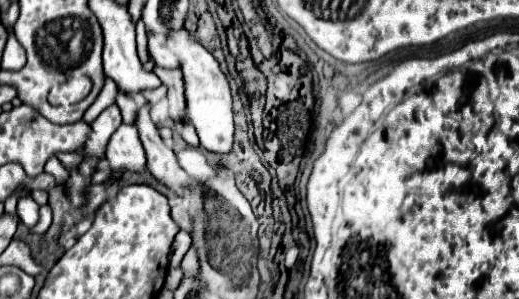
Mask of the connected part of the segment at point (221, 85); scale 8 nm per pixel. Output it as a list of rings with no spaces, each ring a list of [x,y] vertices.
[[[169,30],[167,42],[173,54],[179,60],[183,80],[185,80],[185,102],[187,102],[187,118],[195,126],[199,142],[203,148],[211,152],[231,152],[233,146],[233,102],[231,90],[225,74],[219,68],[219,62],[213,58],[209,50],[205,50],[197,40],[191,38],[189,30]]]

